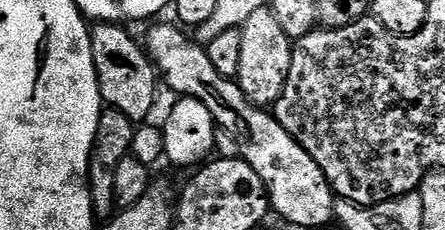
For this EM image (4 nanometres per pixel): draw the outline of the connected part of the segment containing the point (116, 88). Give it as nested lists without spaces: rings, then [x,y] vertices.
[[[96,23],[91,26],[94,67],[103,104],[109,109],[122,111],[122,115],[126,115],[134,123],[144,123],[151,118],[148,116],[156,105],[158,70],[145,46],[141,42],[139,45],[124,29],[127,28],[120,23]]]

